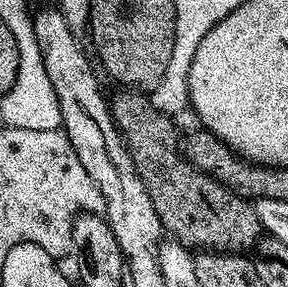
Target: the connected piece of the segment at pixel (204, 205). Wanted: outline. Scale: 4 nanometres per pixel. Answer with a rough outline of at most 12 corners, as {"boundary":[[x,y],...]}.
{"boundary":[[146,93],[113,123],[162,229],[189,248],[252,249],[253,204],[185,158]]}

